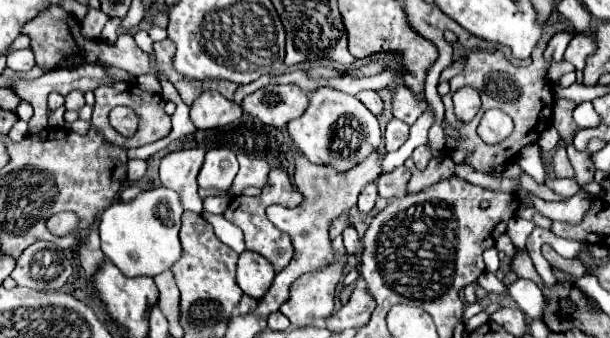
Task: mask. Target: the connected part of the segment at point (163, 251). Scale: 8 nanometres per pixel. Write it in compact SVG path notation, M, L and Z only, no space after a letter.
M152 188L140 192L130 202L118 202L108 206L100 216L100 240L102 252L110 258L124 276L156 276L166 272L180 258L180 218L182 218L180 194L170 188Z

